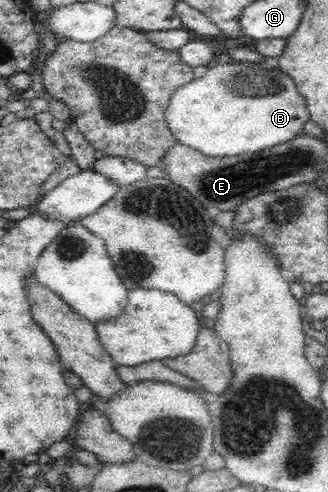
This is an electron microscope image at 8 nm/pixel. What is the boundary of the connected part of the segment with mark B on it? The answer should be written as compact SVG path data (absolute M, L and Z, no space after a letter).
M231 62L217 64L203 77L175 89L163 118L175 143L191 146L205 156L229 157L291 141L301 132L309 114L305 98L287 74L263 69L255 62Z

